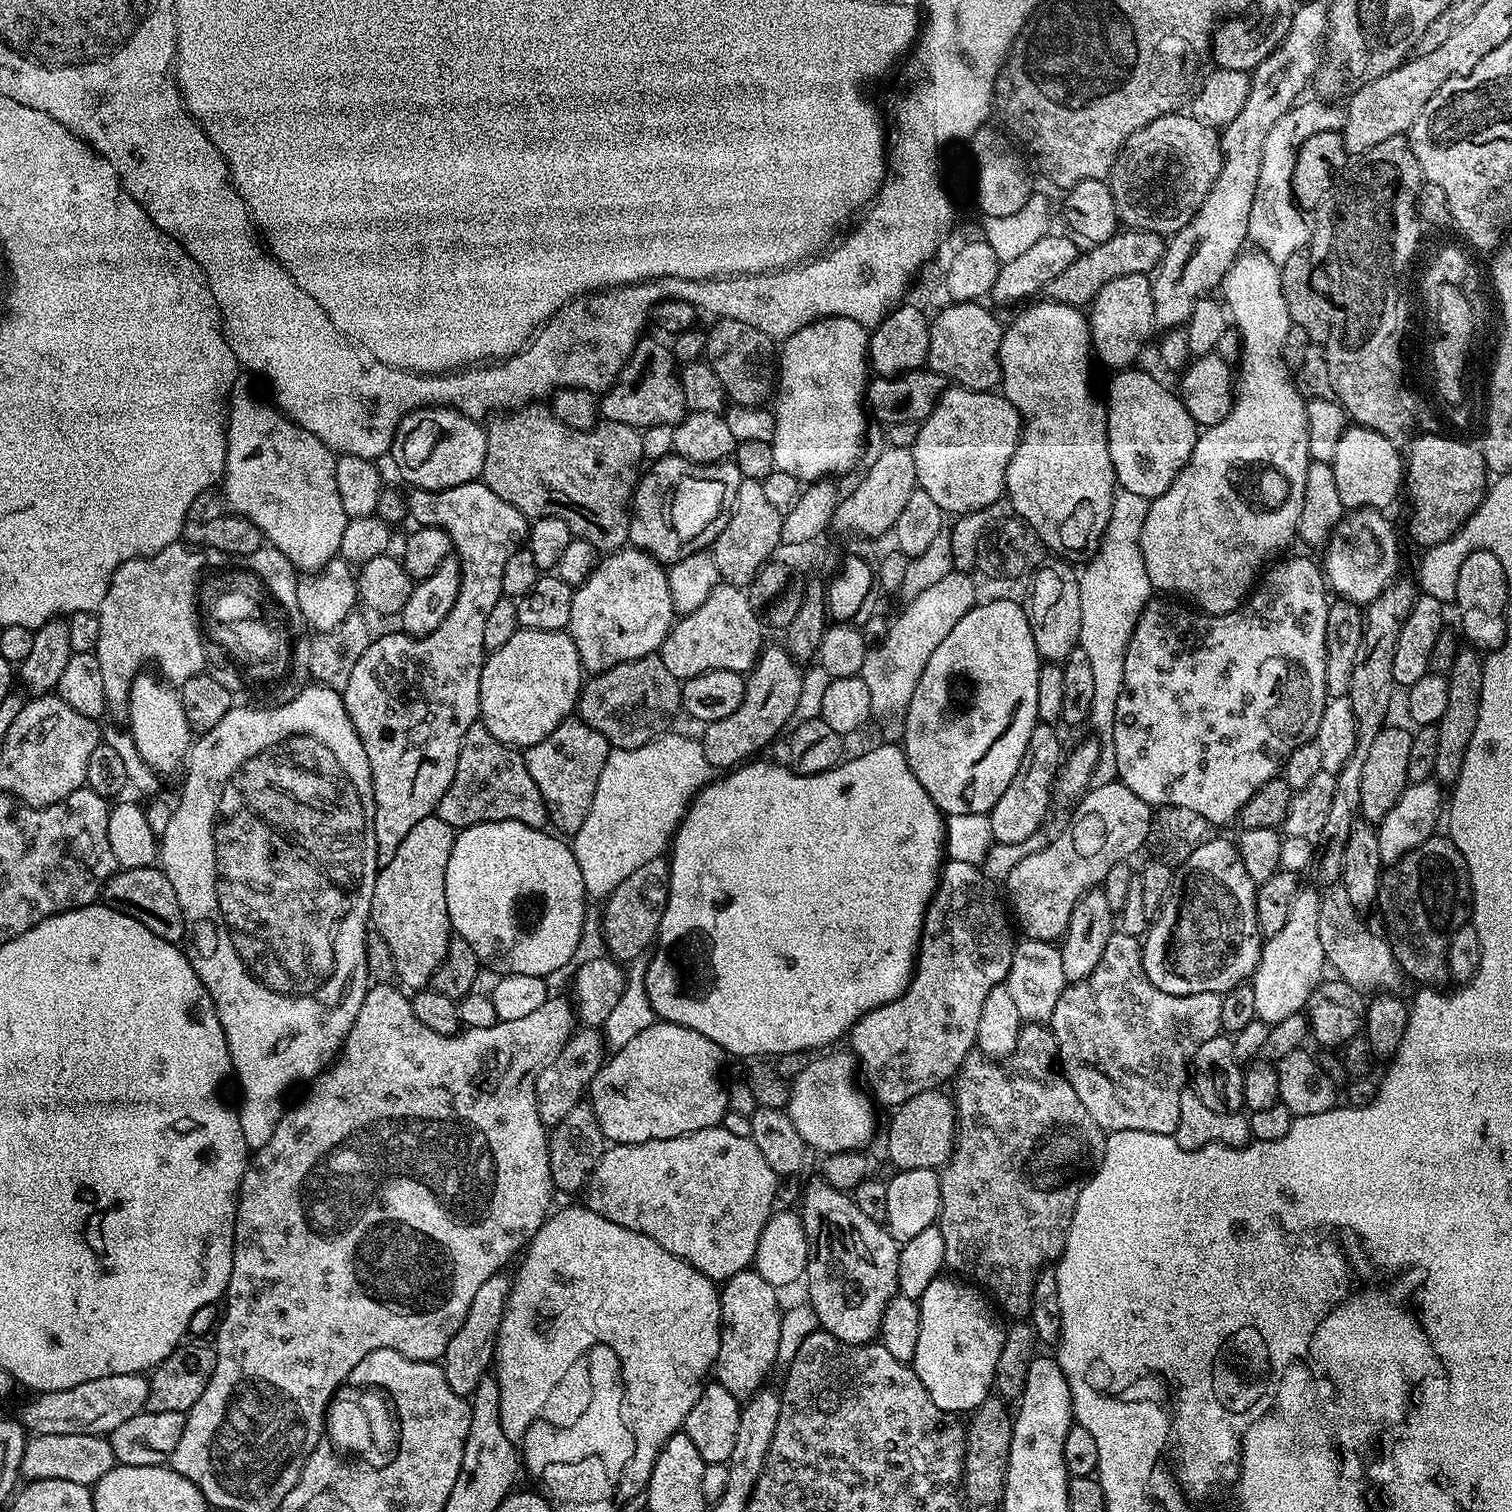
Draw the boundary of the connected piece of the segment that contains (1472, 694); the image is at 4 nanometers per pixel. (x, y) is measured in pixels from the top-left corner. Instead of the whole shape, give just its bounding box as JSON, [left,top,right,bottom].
[1435,646,1484,785]

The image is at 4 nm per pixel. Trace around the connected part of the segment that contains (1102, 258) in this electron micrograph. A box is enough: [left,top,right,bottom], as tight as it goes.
[1047,230,1166,309]

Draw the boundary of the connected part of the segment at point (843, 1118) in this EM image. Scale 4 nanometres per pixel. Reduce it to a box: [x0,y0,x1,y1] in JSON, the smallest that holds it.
[786,1051,876,1154]

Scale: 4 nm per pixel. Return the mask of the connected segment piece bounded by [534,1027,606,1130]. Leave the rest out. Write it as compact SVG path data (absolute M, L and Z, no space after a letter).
M581 1027L573 1031L566 1046L562 1046L558 1058L554 1058L554 1062L550 1062L550 1066L546 1066L542 1074L538 1074L538 1082L534 1086L538 1118L544 1124L545 1129L550 1130L558 1122L562 1122L562 1118L566 1118L566 1114L570 1114L574 1106L582 1103L605 1059L605 1038L597 1029Z

